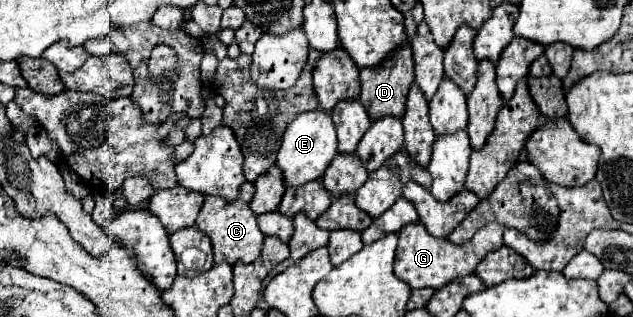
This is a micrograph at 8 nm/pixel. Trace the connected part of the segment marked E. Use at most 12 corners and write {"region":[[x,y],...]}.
{"region":[[329,112],[299,114],[283,134],[285,186],[321,180],[337,154]]}

